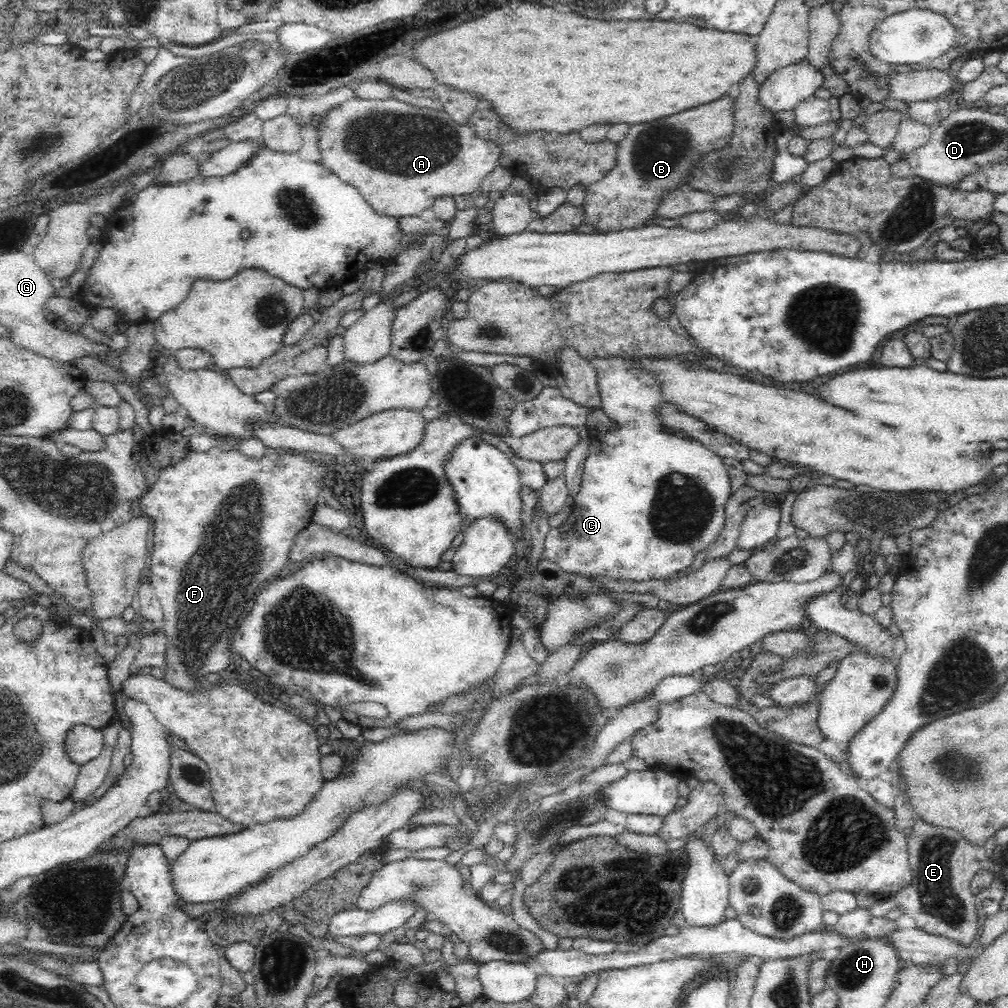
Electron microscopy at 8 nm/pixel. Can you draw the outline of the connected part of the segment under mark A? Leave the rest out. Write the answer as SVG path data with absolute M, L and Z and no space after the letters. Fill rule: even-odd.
M352 97L342 102L334 112L320 124L318 134L320 142L317 147L322 155L320 164L326 166L333 174L346 184L356 188L372 204L377 213L388 216L420 216L439 197L460 195L475 196L481 189L482 182L498 166L502 157L502 147L488 139L478 136L467 124L458 124L446 111L430 108L414 108L395 98L388 100L366 100ZM368 160L382 160L382 164L364 164Z

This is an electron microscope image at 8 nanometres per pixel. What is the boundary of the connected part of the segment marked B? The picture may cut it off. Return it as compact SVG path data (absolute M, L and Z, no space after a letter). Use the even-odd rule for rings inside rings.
M732 97L722 98L722 100L716 100L716 102L712 102L712 104L704 104L704 106L700 106L700 108L694 108L694 110L688 110L688 112L682 112L682 114L678 114L678 116L668 116L668 118L662 118L662 120L652 120L652 122L648 122L648 124L634 124L631 125L632 128L629 128L627 134L625 134L625 138L622 141L617 142L617 156L618 156L618 165L616 169L613 169L605 178L596 182L585 194L584 205L582 208L584 212L586 212L588 223L596 230L598 233L608 233L608 232L620 232L620 230L625 229L636 229L636 228L644 228L644 226L648 226L647 221L656 219L656 216L653 216L653 208L656 207L656 202L660 200L661 196L664 196L666 192L672 192L672 190L680 189L682 187L682 182L684 182L684 178L688 176L688 170L690 166L694 164L694 161L700 160L700 156L702 153L720 148L724 146L731 137L733 131L733 118L731 115L731 100Z

